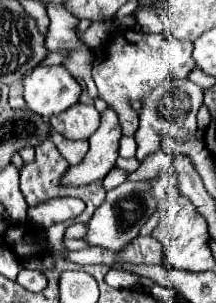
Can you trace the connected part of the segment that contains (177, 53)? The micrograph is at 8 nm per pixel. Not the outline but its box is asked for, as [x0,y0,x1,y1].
[93,29,195,136]

